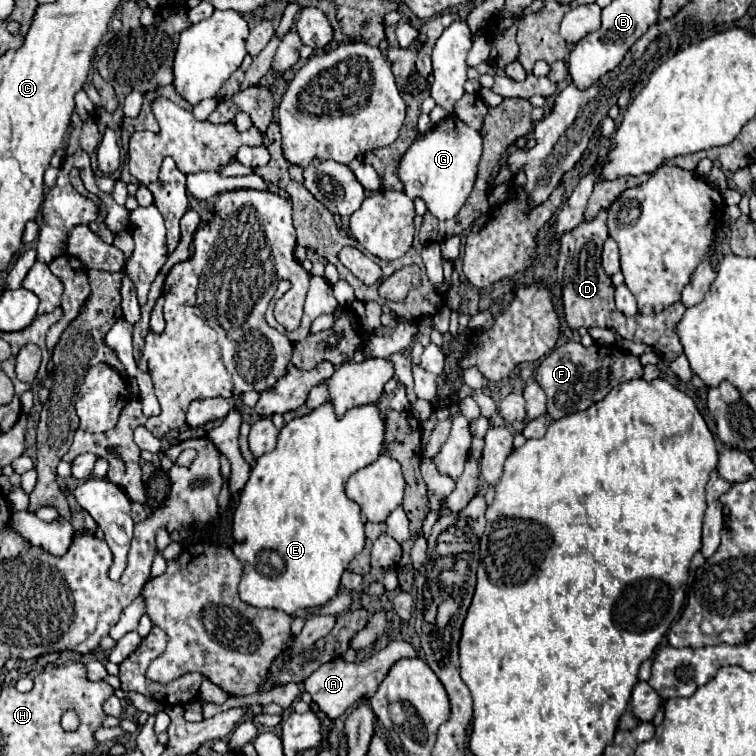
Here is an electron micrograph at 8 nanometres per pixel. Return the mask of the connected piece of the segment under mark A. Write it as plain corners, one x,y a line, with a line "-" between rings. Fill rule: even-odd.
398,640
398,642
390,642
386,648
376,652
372,658
368,658
364,662
358,662
358,664
348,664
342,658
338,658
338,660
332,660
328,664
322,664
316,672
312,672
308,676
308,680
304,682
304,690
312,696
312,700
320,706
320,710
330,720
336,720
362,696
370,698
376,692
376,688
380,686
380,682
384,680
384,676
390,672
392,664
396,664
396,660
402,660
402,658
408,658
408,656
418,658
418,650
410,642

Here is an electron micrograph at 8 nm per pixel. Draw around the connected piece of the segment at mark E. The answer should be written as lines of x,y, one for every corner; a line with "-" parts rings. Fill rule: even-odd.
330,402
312,410
302,418
288,422
278,436
278,444
270,454
260,456
250,478
240,492
234,510
234,556
242,562
244,574
238,586
240,600
256,608
282,610
288,616
306,608
324,606
338,592
342,572
350,560
365,546
365,522
356,502
346,498
344,486
358,468
372,464
384,448
384,420
376,404
358,406
346,412
344,418
334,416

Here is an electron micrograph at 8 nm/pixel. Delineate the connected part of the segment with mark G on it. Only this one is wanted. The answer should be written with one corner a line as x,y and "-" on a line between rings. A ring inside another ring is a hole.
450,114
434,130
422,134
402,156
398,176
404,184
404,192
410,198
420,196
426,202
428,210
438,220
452,220
464,206
468,194
472,192
480,154
482,154
480,132
468,128
454,114

